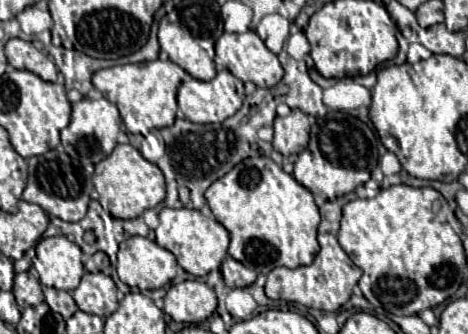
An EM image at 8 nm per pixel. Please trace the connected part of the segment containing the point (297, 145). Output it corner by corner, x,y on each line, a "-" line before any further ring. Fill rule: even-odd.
291,110
285,118
275,118
275,138
273,148
285,158
299,154
309,144
309,120
301,110

